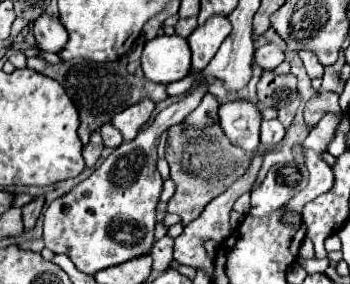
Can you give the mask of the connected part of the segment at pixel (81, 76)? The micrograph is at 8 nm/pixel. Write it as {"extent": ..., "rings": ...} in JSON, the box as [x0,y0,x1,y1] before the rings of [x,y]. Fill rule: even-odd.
{"extent":[27,58,169,142],"rings":[[[29,58],[27,66],[35,72],[41,72],[45,76],[53,76],[57,80],[61,80],[61,84],[67,88],[67,92],[71,92],[71,100],[75,102],[77,110],[79,110],[79,138],[81,142],[89,140],[89,134],[93,130],[97,130],[99,126],[103,126],[105,122],[111,122],[111,118],[129,108],[131,104],[137,104],[145,98],[153,100],[155,104],[169,98],[167,94],[167,86],[165,84],[155,84],[149,82],[147,78],[137,78],[133,74],[127,74],[127,64],[125,62],[105,62],[103,70],[97,62],[89,62],[89,60],[81,60],[81,62],[65,62],[59,66],[51,66],[49,62],[41,60],[41,58]]]}

